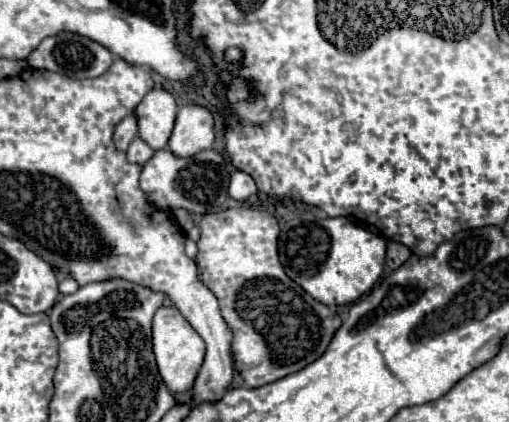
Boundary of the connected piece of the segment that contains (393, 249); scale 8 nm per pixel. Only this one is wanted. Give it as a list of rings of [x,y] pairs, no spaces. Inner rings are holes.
[[[388,242],[388,252],[386,252],[386,266],[390,270],[396,270],[400,268],[410,256],[410,250],[404,246],[404,244],[398,244],[398,242]]]

